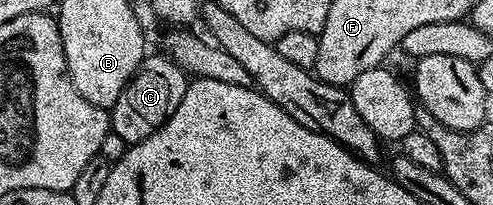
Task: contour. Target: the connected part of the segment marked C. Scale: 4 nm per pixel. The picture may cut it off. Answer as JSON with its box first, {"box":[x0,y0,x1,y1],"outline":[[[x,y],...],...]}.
{"box":[109,54,188,145],"outline":[[[148,54],[144,58],[136,69],[135,76],[125,85],[121,97],[117,97],[115,104],[109,108],[111,130],[129,145],[140,143],[149,137],[149,133],[157,130],[171,116],[173,109],[181,105],[181,97],[185,97],[188,76],[166,54],[158,54]]]}

